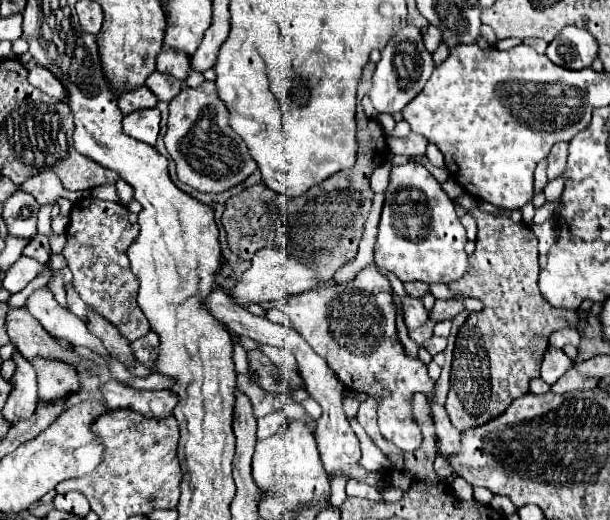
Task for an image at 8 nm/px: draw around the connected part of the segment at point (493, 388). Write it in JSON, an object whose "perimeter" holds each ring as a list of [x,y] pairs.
{"perimeter":[[[479,205],[473,211],[467,211],[477,221],[477,249],[469,257],[469,271],[463,279],[449,283],[449,289],[463,295],[473,297],[483,303],[481,311],[469,313],[467,321],[459,329],[459,337],[455,341],[453,353],[453,377],[451,389],[445,401],[447,415],[457,429],[471,427],[477,423],[487,423],[489,419],[501,415],[515,397],[521,397],[529,391],[529,381],[539,377],[539,365],[543,353],[547,351],[547,339],[553,331],[565,327],[579,327],[579,315],[571,309],[555,309],[551,307],[539,293],[537,287],[537,237],[525,223],[513,223],[509,211],[499,207],[499,213],[487,213]]]}

